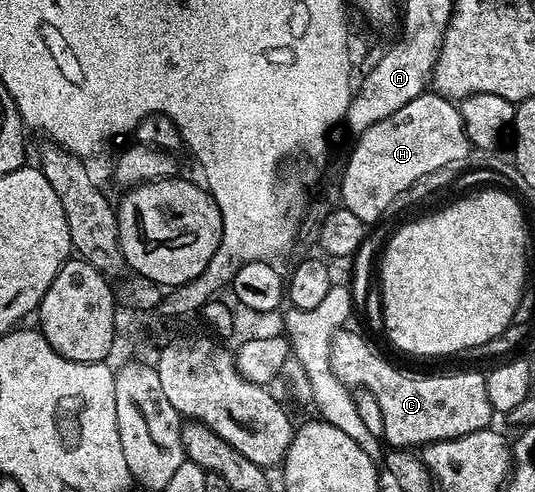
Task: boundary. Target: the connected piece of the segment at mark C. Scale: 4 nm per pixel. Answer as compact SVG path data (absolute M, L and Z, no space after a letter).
M342 329L334 333L330 365L335 377L350 389L361 386L377 402L381 414L383 439L390 448L420 449L426 443L447 441L481 431L494 421L495 412L487 399L485 375L477 371L453 371L450 375L420 375L404 371L384 359L357 331Z

